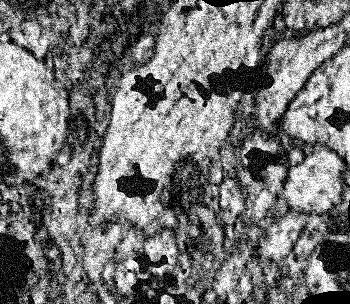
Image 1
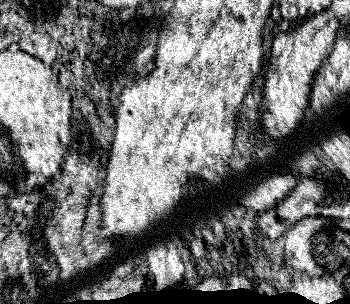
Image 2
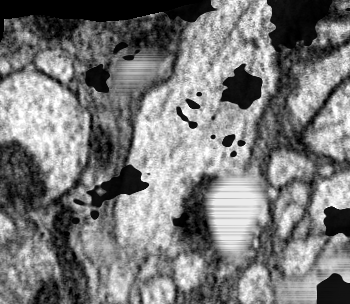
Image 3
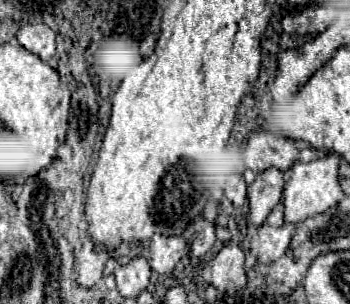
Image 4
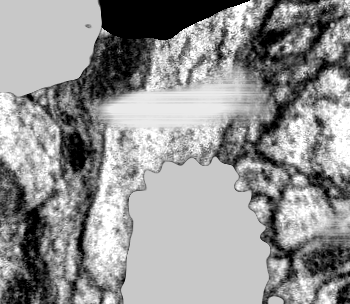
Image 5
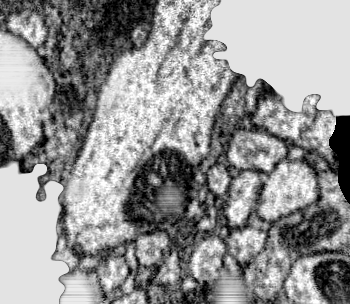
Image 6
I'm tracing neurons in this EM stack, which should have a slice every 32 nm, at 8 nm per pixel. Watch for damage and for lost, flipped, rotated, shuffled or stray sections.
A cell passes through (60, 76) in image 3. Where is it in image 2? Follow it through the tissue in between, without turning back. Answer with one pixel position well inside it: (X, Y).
(39, 44)

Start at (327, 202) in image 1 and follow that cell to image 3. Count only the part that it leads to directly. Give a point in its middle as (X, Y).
(337, 202)

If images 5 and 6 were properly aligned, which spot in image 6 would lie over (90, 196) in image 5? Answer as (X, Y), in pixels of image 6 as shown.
(75, 152)

